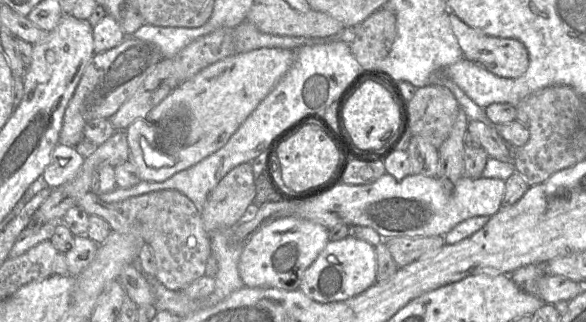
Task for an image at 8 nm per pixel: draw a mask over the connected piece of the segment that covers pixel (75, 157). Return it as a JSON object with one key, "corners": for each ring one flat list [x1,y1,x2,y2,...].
{"corners":[[57,143,51,153,51,161,42,173,48,187,54,189,73,179,85,159,76,147]]}

